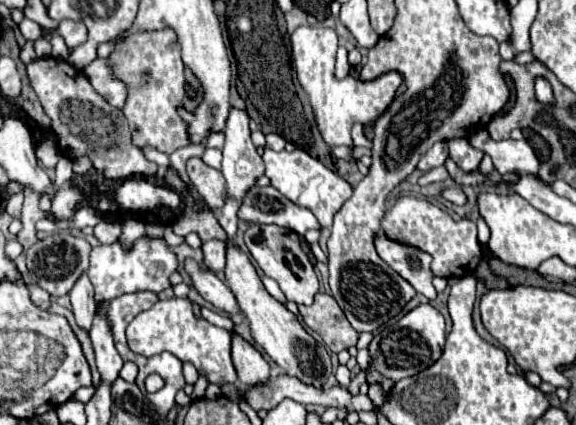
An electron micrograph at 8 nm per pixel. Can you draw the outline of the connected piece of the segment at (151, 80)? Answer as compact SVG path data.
M163 28L155 32L129 34L123 42L115 42L115 48L107 56L107 60L111 60L111 70L115 72L115 78L123 80L127 88L127 100L121 112L129 122L131 142L139 150L143 150L145 146L153 146L165 154L191 144L187 122L179 116L177 110L183 106L185 96L195 100L197 94L187 88L181 48L175 32L171 32L171 28Z

